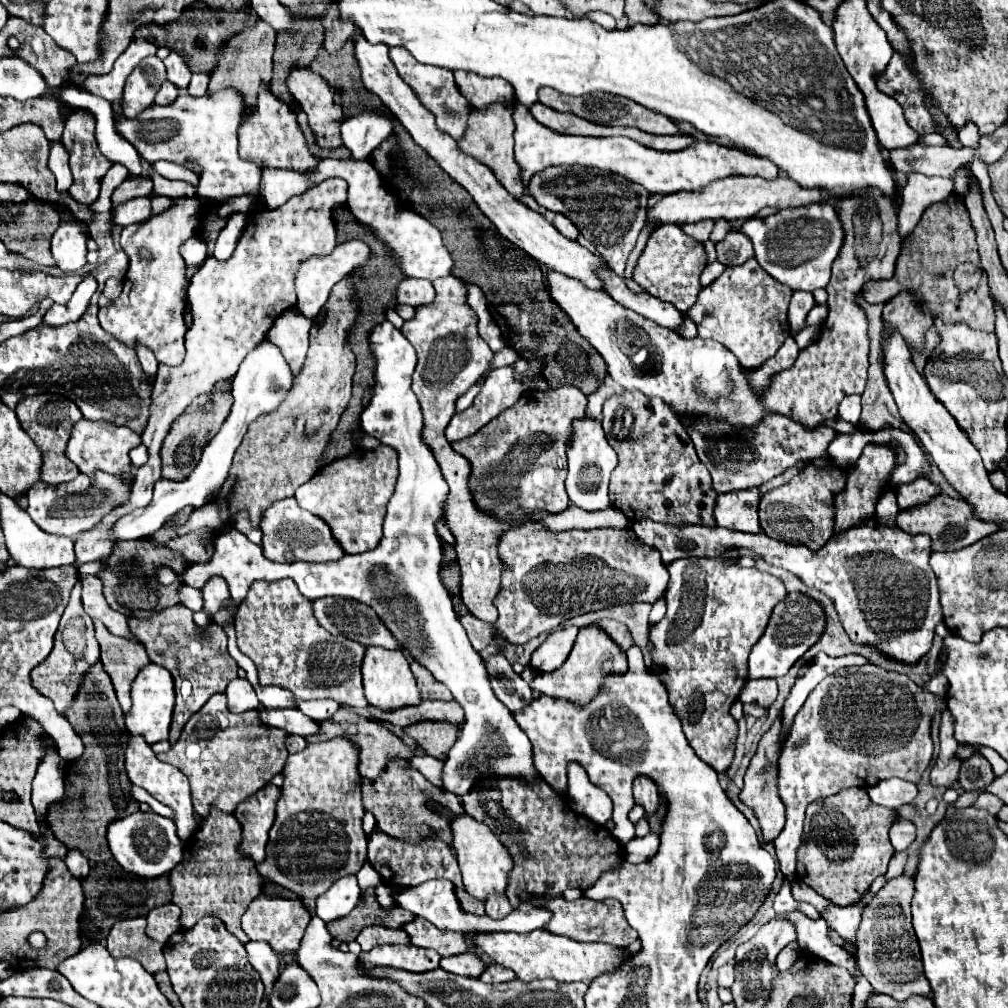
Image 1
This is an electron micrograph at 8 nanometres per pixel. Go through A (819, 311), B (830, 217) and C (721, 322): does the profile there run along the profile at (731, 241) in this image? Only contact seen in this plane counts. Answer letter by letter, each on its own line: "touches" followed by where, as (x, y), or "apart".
A: apart
B: touches (748, 239)
C: touches (741, 263)

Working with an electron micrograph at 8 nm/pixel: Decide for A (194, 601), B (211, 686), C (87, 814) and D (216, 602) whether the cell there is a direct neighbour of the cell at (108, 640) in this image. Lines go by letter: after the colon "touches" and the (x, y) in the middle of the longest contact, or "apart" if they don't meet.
A: apart
B: touches (145, 650)
C: touches (113, 686)
D: apart

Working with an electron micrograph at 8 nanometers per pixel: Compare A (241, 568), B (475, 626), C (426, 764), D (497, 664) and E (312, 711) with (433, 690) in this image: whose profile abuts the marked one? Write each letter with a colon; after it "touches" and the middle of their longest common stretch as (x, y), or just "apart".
A: touches (434, 676)
B: apart
C: apart
D: apart
E: apart

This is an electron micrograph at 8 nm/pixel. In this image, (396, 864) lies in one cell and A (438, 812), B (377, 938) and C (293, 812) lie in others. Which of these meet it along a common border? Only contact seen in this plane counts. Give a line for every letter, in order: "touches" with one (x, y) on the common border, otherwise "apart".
A: touches (412, 842)
B: apart
C: touches (366, 850)

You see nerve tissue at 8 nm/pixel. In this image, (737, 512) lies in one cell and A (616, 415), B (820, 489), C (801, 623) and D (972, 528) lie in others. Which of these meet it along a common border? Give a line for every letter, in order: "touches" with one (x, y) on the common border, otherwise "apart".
A: touches (713, 510)
B: touches (758, 513)
C: apart
D: apart

